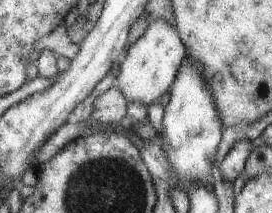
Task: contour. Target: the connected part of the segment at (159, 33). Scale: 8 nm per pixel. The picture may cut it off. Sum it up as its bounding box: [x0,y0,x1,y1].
[116,19,185,107]

